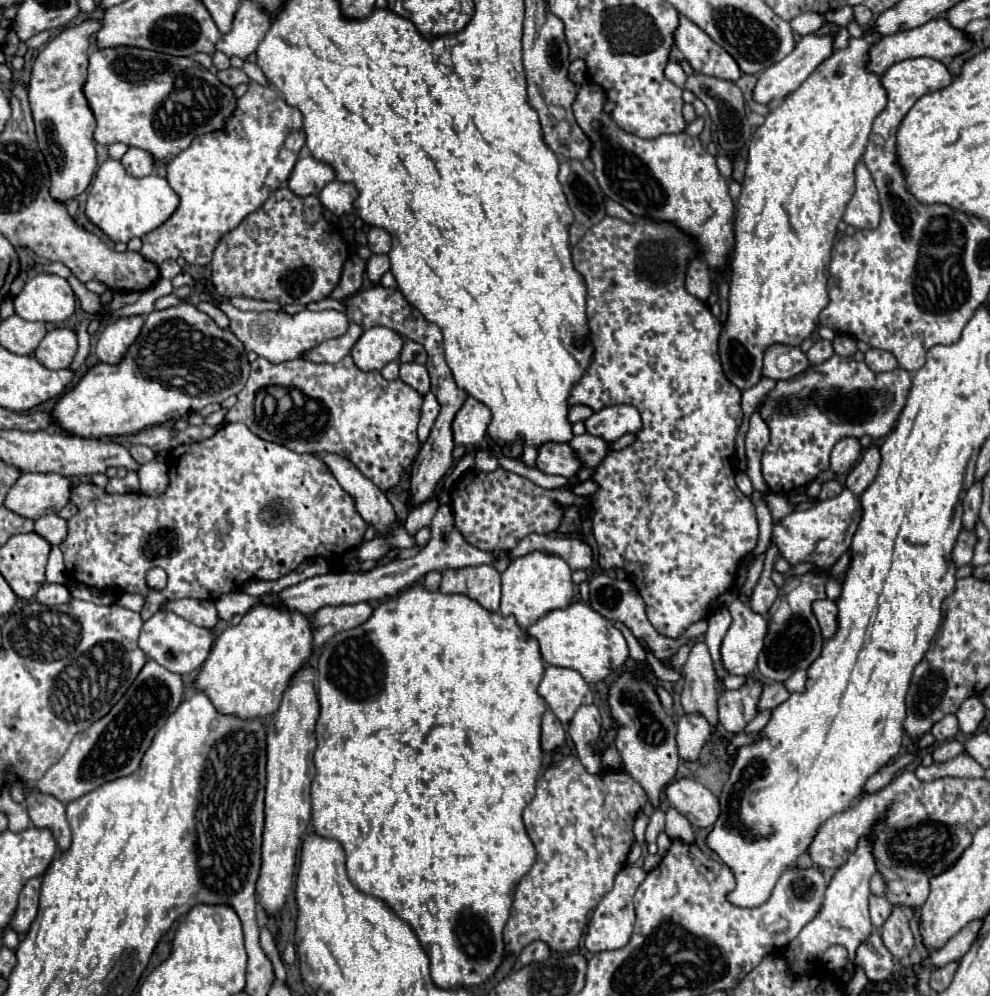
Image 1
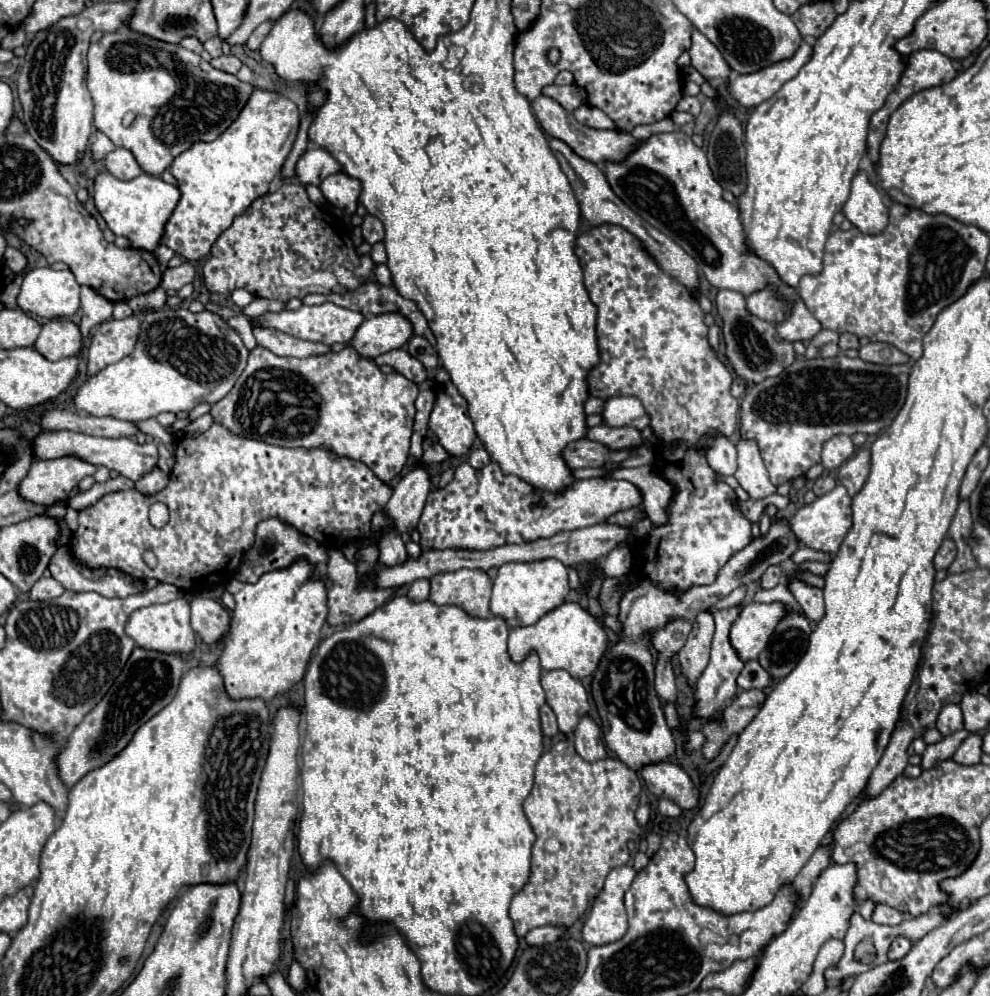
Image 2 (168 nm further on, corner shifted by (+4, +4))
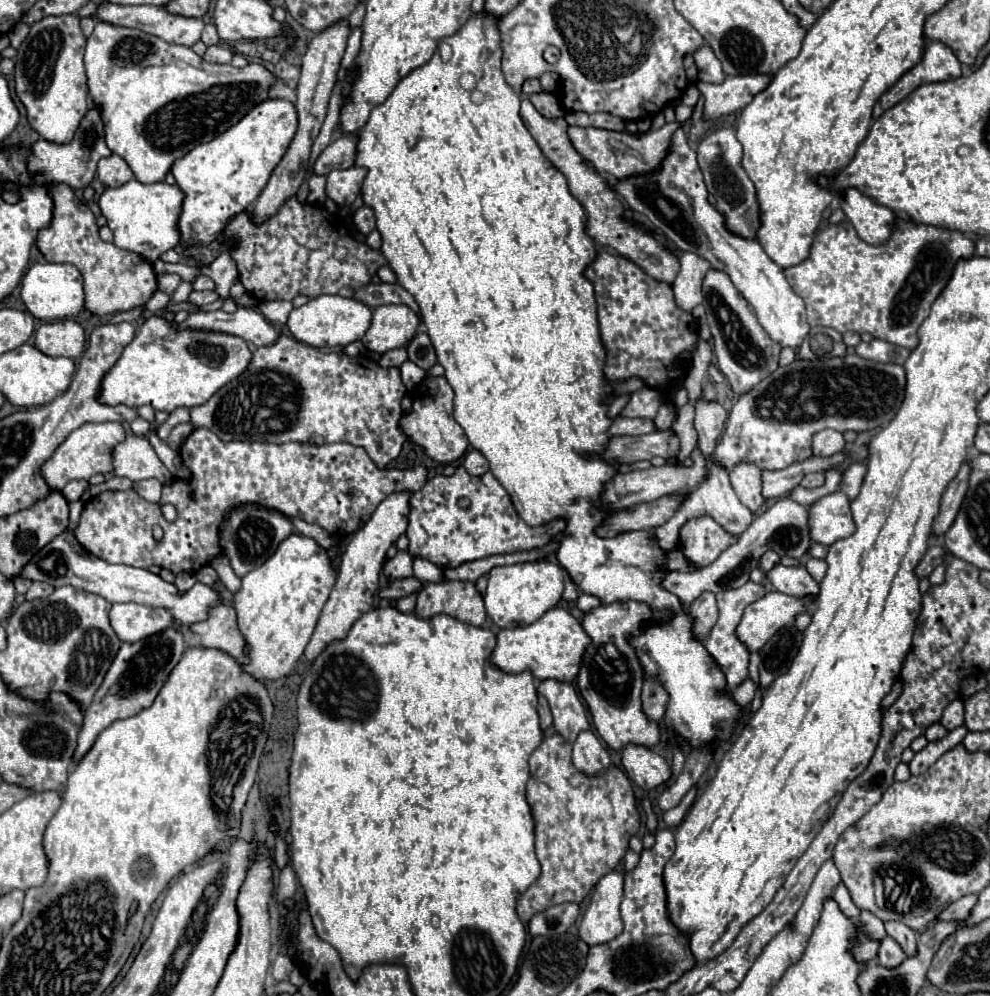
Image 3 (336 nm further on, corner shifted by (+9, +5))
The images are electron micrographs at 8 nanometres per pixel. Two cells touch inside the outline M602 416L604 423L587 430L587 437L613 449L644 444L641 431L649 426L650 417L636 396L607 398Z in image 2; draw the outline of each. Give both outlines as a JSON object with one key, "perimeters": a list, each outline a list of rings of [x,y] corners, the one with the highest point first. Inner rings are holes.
{"perimeters":[[[[636,396],[607,398],[601,413],[607,426],[633,426],[642,431],[650,424],[648,412]]],[[[605,423],[587,430],[587,437],[613,449],[638,447],[644,444],[641,431],[633,426],[607,426]]]]}

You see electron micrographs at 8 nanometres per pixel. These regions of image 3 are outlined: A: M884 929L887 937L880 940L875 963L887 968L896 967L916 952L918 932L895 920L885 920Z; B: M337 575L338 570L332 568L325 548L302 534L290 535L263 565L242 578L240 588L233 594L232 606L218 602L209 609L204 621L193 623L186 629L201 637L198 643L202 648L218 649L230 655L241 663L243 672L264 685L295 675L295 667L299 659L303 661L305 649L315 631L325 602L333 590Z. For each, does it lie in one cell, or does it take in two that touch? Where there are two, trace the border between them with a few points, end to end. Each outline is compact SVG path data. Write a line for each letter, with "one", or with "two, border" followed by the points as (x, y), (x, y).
A: two, border (887, 936), (889, 935), (908, 955)
B: two, border (232, 605), (235, 611), (238, 631), (244, 640), (244, 659), (241, 663)

